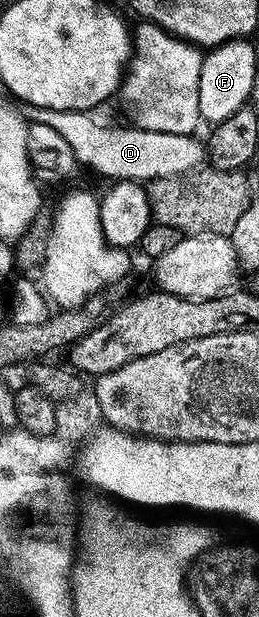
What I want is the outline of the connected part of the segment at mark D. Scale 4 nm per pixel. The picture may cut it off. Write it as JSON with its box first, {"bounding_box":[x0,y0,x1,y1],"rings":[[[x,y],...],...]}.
{"bounding_box":[18,103,205,181],"rings":[[[23,103],[18,112],[28,124],[50,125],[56,133],[61,133],[61,138],[71,146],[79,164],[84,168],[92,167],[107,181],[170,179],[172,175],[186,175],[196,170],[202,164],[199,162],[205,159],[204,144],[200,140],[198,143],[195,135],[157,133],[134,125],[111,131],[110,125],[94,119],[91,111],[58,111],[32,103]]]}

